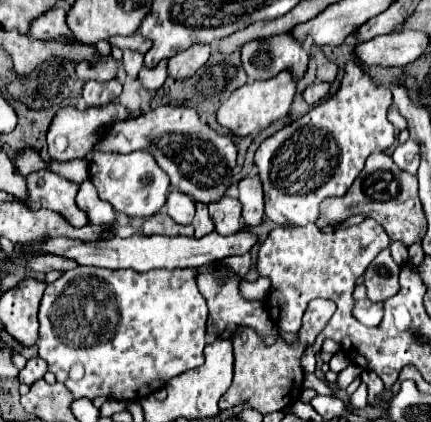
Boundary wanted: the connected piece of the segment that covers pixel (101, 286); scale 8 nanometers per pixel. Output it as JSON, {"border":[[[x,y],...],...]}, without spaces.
{"border":[[[78,266],[74,270],[64,272],[56,282],[48,284],[40,302],[40,336],[38,336],[38,350],[40,356],[46,360],[48,370],[56,374],[56,380],[66,384],[66,388],[74,394],[74,398],[96,398],[104,396],[108,400],[124,400],[124,402],[134,402],[142,400],[144,396],[154,394],[156,390],[164,388],[174,376],[198,368],[204,364],[204,346],[206,346],[206,320],[208,320],[208,306],[204,296],[198,292],[196,286],[198,278],[198,268],[174,268],[174,270],[148,270],[148,272],[136,272],[136,270],[104,270],[104,268],[94,268],[94,266]]]}

